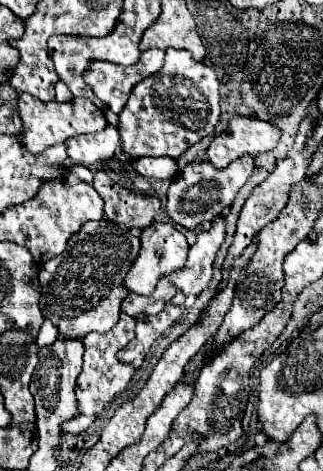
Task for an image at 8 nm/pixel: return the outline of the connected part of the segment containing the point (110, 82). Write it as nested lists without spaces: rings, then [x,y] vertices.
[[[150,49],[150,51],[142,51],[140,61],[130,67],[106,63],[106,61],[94,61],[86,69],[86,75],[82,77],[92,87],[94,95],[100,101],[104,101],[114,113],[120,113],[128,101],[132,87],[138,81],[160,71],[162,63],[164,63],[164,51]]]

